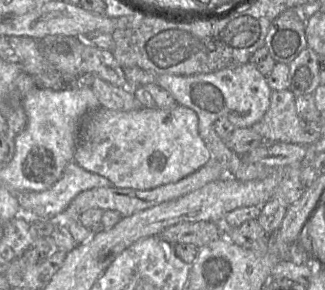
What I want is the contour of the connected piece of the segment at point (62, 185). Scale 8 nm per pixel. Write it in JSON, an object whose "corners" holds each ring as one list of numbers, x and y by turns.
{"corners":[[72,161,67,164,62,177,48,190,42,192,22,191,17,194,22,213,28,215,28,220,51,220,55,217,61,219,62,214,68,208,72,200,81,192,99,187,115,187,107,178,89,172]]}

